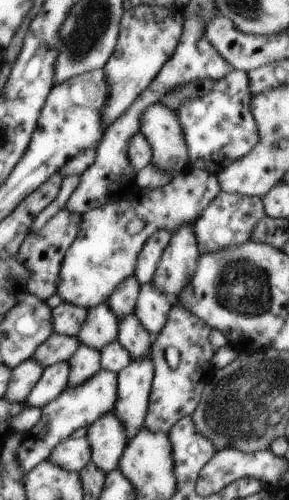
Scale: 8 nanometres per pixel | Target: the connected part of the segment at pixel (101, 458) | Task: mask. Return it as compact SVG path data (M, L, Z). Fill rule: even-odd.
M114 410L98 418L88 428L86 440L90 444L91 460L98 466L98 470L108 474L119 468L118 460L129 439Z

